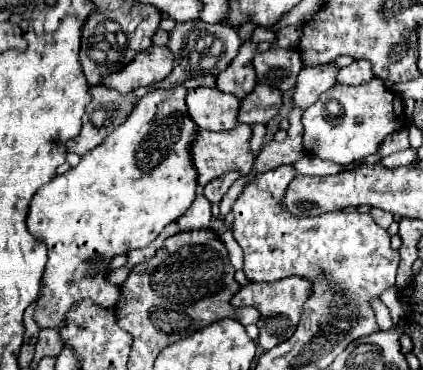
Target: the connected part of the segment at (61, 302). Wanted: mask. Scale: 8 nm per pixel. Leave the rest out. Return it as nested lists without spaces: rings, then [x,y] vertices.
[[[174,86],[170,90],[152,90],[138,100],[132,114],[120,124],[100,146],[82,156],[76,168],[56,176],[42,186],[28,210],[26,226],[48,248],[48,262],[42,276],[40,298],[36,300],[34,320],[40,328],[54,328],[66,322],[66,314],[72,306],[84,300],[92,300],[98,306],[112,308],[120,298],[120,288],[108,282],[108,264],[116,254],[128,254],[130,250],[144,248],[164,230],[166,224],[176,222],[196,198],[196,170],[190,160],[190,142],[194,140],[196,124],[190,120],[186,104],[186,88]]]

